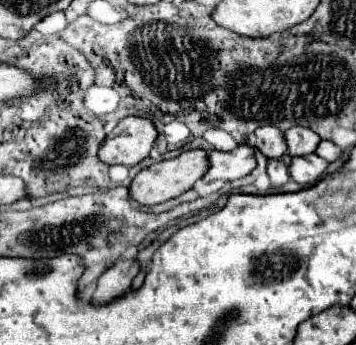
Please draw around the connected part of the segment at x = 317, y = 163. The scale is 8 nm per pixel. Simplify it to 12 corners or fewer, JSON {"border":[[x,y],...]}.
{"border":[[316,153],[292,157],[288,171],[306,187],[322,177],[328,161]]}

